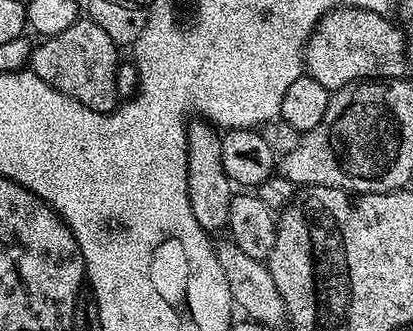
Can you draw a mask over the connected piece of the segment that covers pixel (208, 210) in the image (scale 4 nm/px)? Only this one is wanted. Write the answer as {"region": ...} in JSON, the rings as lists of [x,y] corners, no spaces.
{"region":[[[199,120],[190,122],[186,128],[186,159],[188,160],[188,200],[192,204],[192,216],[196,216],[196,224],[207,232],[225,231],[230,225],[230,205],[236,193],[236,187],[230,181],[228,172],[224,172],[224,160],[220,157],[222,143],[219,131],[210,122]]]}

